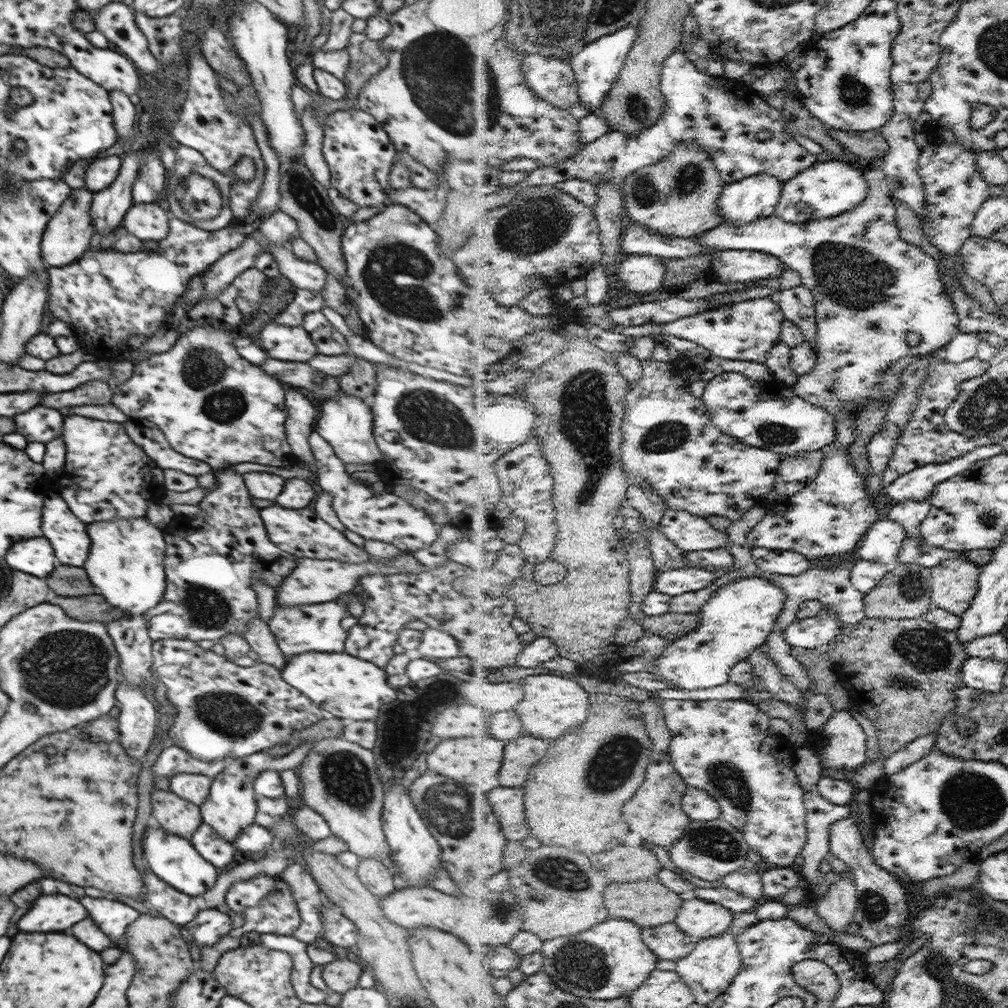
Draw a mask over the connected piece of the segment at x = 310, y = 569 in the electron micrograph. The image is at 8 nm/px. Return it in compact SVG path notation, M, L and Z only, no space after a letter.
M300 559L296 567L284 577L277 590L276 605L310 605L332 601L341 594L355 591L355 586L362 576L372 574L400 574L398 568L389 564L348 564L338 560Z

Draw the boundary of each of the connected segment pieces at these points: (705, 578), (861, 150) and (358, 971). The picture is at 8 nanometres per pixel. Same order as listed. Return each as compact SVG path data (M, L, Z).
M678 568L667 572L661 572L657 578L656 590L668 593L672 596L680 596L685 592L697 591L710 587L718 582L719 574L699 568Z
M831 128L834 138L839 140L856 155L864 154L867 158L876 158L890 153L890 142L882 130L870 130L864 132L838 130Z
M336 958L330 964L323 966L322 975L329 992L344 994L359 986L358 981L365 969L355 958L346 960Z

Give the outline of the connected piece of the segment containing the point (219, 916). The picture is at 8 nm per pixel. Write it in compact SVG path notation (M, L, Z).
M204 908L188 925L188 931L194 937L196 945L211 946L234 929L230 916L223 909Z

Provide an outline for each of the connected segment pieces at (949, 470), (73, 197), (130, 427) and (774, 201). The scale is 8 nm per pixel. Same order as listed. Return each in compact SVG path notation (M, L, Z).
M997 441L988 445L978 446L974 448L974 451L950 460L948 463L928 464L925 467L913 470L896 480L894 485L886 488L885 492L889 500L895 499L896 503L904 500L919 502L926 498L929 498L929 502L931 502L931 493L938 484L942 484L946 480L953 478L953 476L969 470L978 462L993 458L1002 452L1003 449Z
M85 187L72 190L49 221L41 240L42 258L48 266L54 268L68 266L88 250L92 235L95 234L90 219L90 203L93 196L93 192L86 190Z
M129 418L122 424L124 432L133 444L142 448L159 468L184 472L190 476L200 476L211 471L211 467L206 462L190 459L175 452L163 433L150 420Z
M760 173L744 180L727 184L724 195L720 200L720 213L726 217L725 222L735 222L737 226L745 226L757 222L760 217L770 217L777 213L781 203L785 184L774 173Z

